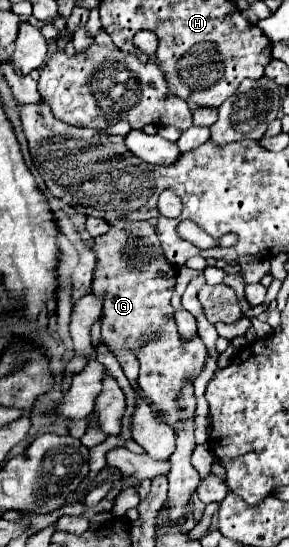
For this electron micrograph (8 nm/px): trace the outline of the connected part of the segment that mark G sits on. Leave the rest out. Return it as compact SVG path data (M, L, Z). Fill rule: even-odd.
M156 220L128 222L126 228L110 226L108 234L94 238L94 252L96 270L92 292L102 296L102 338L114 354L126 346L128 352L138 358L140 388L150 402L158 406L166 424L176 426L180 418L180 390L184 388L184 382L196 380L204 370L208 350L200 336L182 338L176 330L174 308L170 304L176 286L176 266L162 256ZM142 338L146 338L146 342L142 342Z

